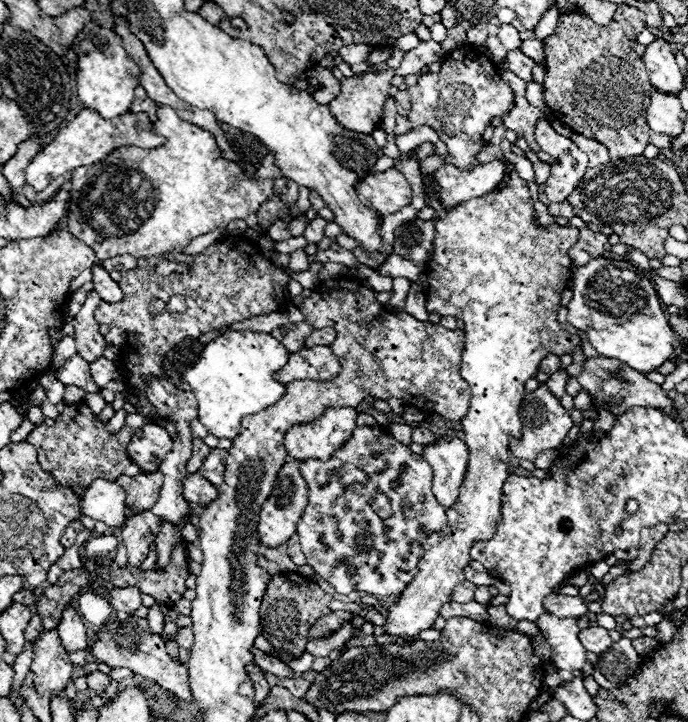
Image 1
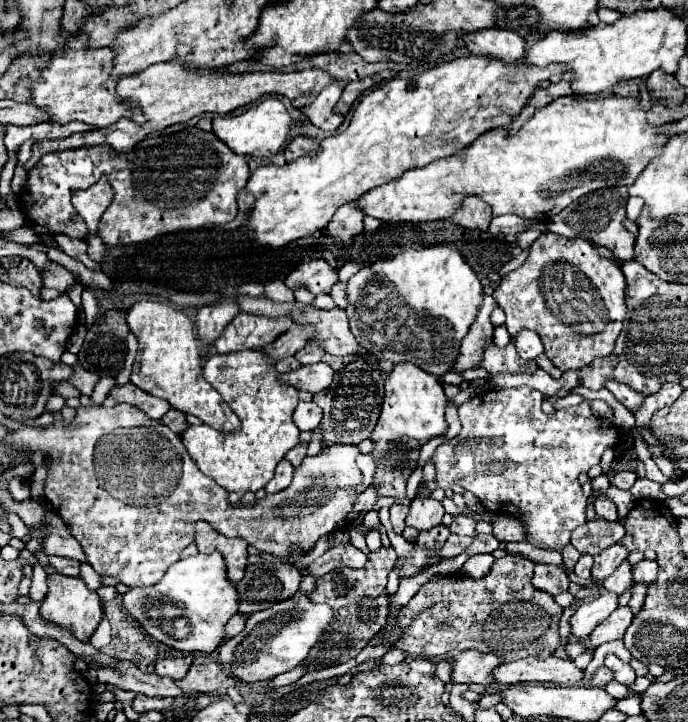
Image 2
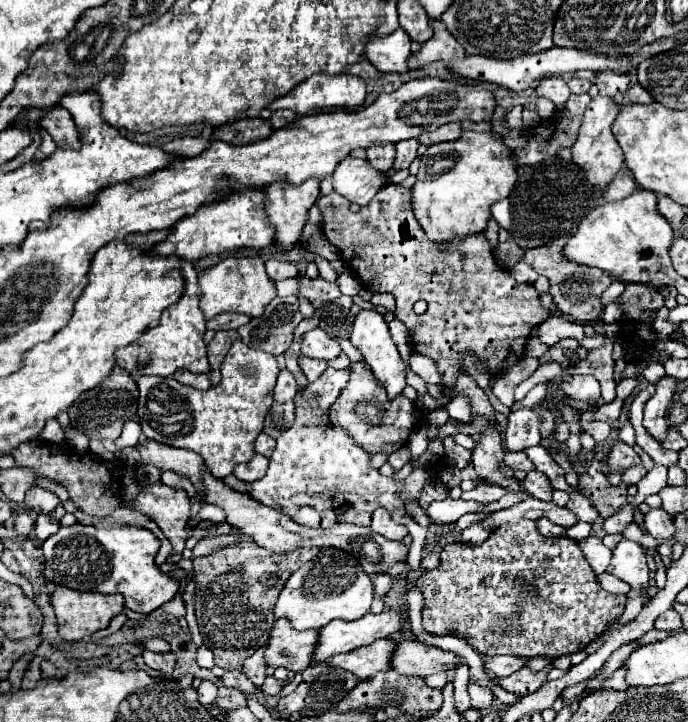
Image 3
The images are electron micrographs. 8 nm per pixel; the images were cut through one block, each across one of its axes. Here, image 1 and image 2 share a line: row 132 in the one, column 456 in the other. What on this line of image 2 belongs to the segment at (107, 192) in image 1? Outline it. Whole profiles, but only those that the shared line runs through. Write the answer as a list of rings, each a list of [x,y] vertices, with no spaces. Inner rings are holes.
[[[564,96],[552,100],[548,106],[534,112],[534,116],[518,130],[518,134],[502,138],[502,128],[488,130],[476,138],[476,142],[462,150],[462,154],[448,160],[434,162],[432,166],[410,170],[410,176],[388,182],[380,188],[366,192],[356,206],[372,218],[382,222],[432,222],[452,218],[466,196],[478,196],[492,206],[492,214],[516,214],[530,220],[546,220],[552,214],[562,212],[572,200],[606,186],[632,186],[636,176],[648,166],[654,156],[660,156],[666,136],[654,132],[654,126],[646,122],[638,100],[606,96],[606,98],[580,98]]]

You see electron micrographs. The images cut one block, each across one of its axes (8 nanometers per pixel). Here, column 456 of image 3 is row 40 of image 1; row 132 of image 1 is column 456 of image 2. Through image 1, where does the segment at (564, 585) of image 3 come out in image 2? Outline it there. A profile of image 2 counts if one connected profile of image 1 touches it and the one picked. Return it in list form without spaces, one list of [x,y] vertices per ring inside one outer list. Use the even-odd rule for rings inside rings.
[[[506,556],[496,560],[484,578],[432,578],[402,608],[402,636],[398,636],[394,648],[422,658],[440,658],[454,650],[490,652],[504,662],[526,656],[552,656],[560,642],[558,622],[562,608],[550,594],[532,588],[532,572],[532,560]]]

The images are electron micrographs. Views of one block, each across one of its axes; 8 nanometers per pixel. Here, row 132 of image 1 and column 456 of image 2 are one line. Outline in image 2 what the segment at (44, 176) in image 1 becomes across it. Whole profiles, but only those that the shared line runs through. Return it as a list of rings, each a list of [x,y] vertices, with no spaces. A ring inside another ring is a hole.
[[[468,54],[424,70],[412,80],[392,78],[372,88],[356,106],[350,126],[338,136],[324,138],[322,150],[316,156],[298,158],[284,166],[260,166],[250,174],[246,188],[256,196],[256,204],[248,212],[248,228],[254,230],[256,242],[260,246],[280,248],[292,240],[310,236],[326,228],[342,204],[358,200],[368,190],[388,184],[390,180],[398,180],[398,176],[410,168],[424,168],[434,160],[458,154],[480,134],[510,124],[538,88],[538,82],[548,80],[552,74],[562,74],[566,68],[562,68],[562,64],[550,64],[546,68],[522,68],[522,72],[514,72],[514,76],[510,76],[510,72],[514,72],[514,62],[506,64],[498,58]]]

